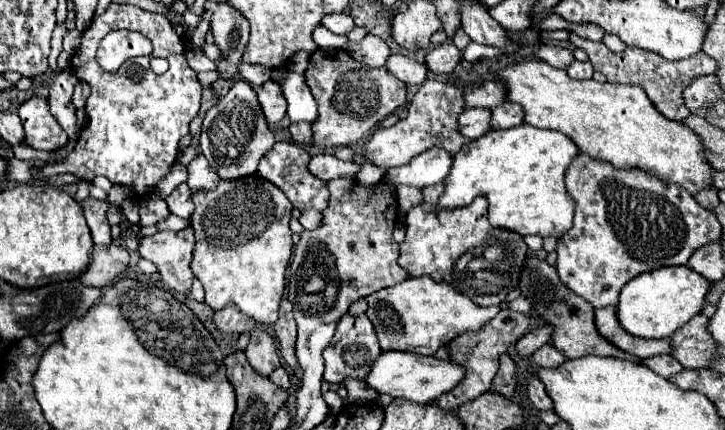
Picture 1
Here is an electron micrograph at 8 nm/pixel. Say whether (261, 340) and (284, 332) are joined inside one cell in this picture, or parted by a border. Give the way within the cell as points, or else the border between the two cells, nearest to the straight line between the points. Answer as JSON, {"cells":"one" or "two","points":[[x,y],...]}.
{"cells":"two","points":[[270,330],[273,333],[274,339],[276,340],[276,345],[278,345],[278,353],[280,354],[281,360],[283,361],[283,365]]}

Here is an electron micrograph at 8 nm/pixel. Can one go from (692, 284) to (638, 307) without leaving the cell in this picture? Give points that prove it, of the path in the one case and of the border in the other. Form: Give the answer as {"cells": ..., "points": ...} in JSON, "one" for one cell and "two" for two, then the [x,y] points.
{"cells":"one","points":[[654,293]]}

